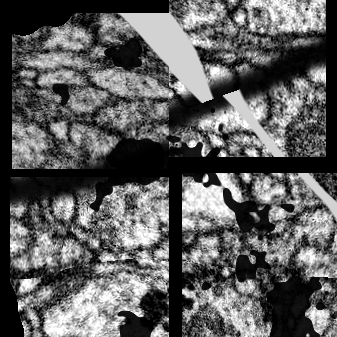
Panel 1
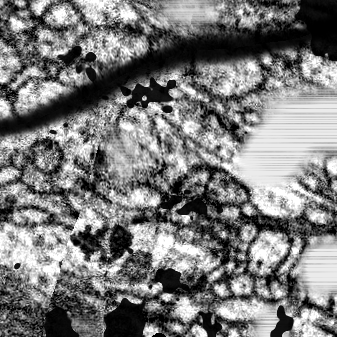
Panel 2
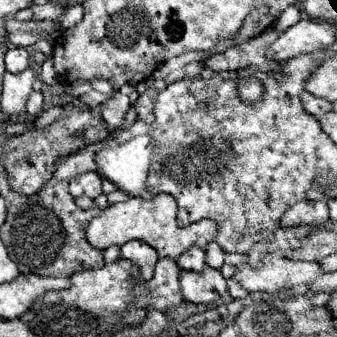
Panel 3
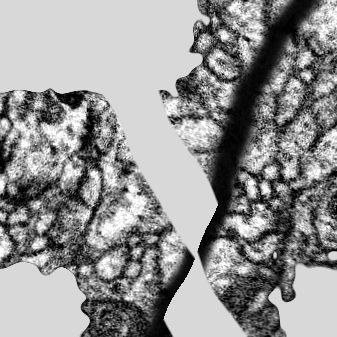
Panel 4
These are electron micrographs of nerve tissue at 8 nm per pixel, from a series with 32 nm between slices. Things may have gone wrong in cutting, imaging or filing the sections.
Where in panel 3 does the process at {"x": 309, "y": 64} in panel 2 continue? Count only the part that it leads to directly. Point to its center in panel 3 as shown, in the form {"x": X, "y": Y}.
{"x": 11, "y": 299}

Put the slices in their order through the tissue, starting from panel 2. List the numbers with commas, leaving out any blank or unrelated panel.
2, 4, 1, 3

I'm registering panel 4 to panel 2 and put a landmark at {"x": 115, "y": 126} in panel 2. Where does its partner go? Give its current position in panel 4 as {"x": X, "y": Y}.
{"x": 212, "y": 119}

